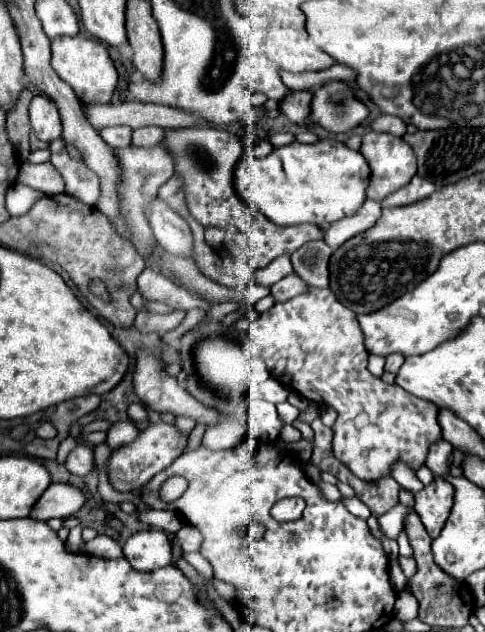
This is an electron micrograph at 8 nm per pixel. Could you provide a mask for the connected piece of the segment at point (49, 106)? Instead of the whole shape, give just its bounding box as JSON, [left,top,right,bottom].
[30,94,62,142]

